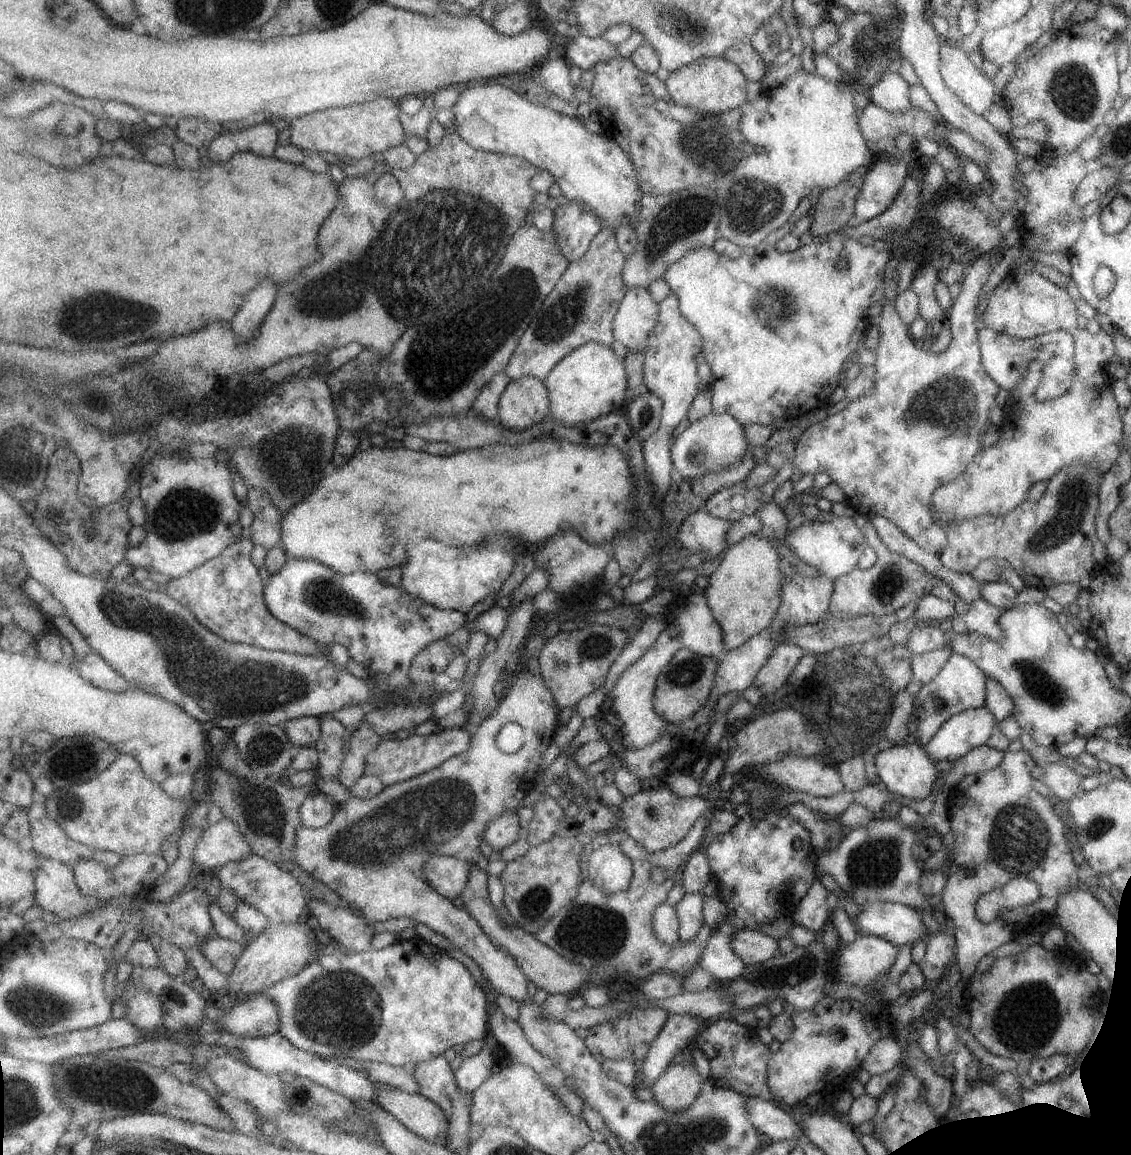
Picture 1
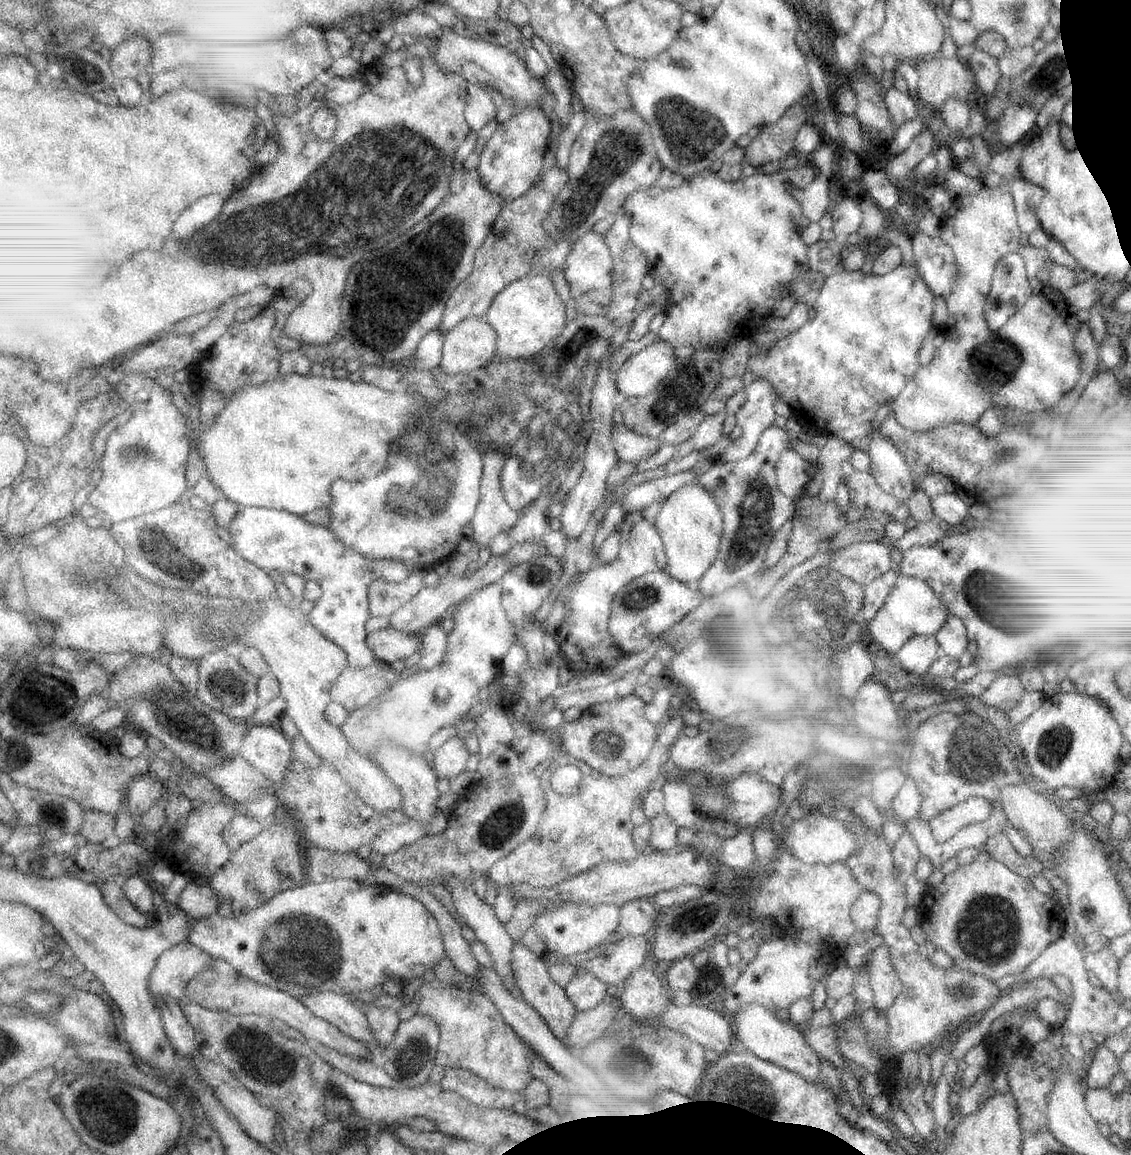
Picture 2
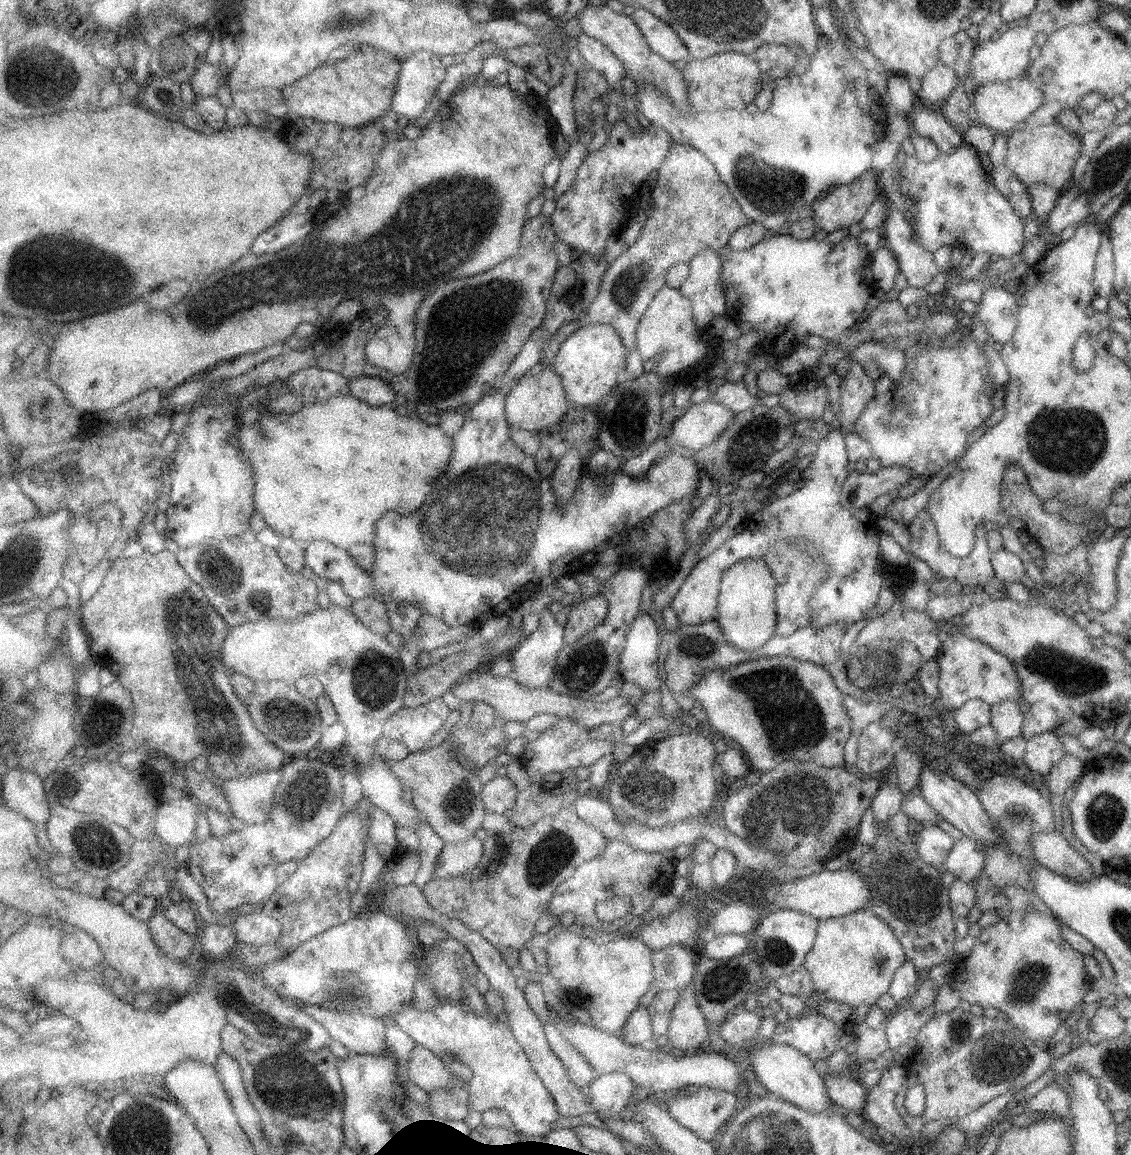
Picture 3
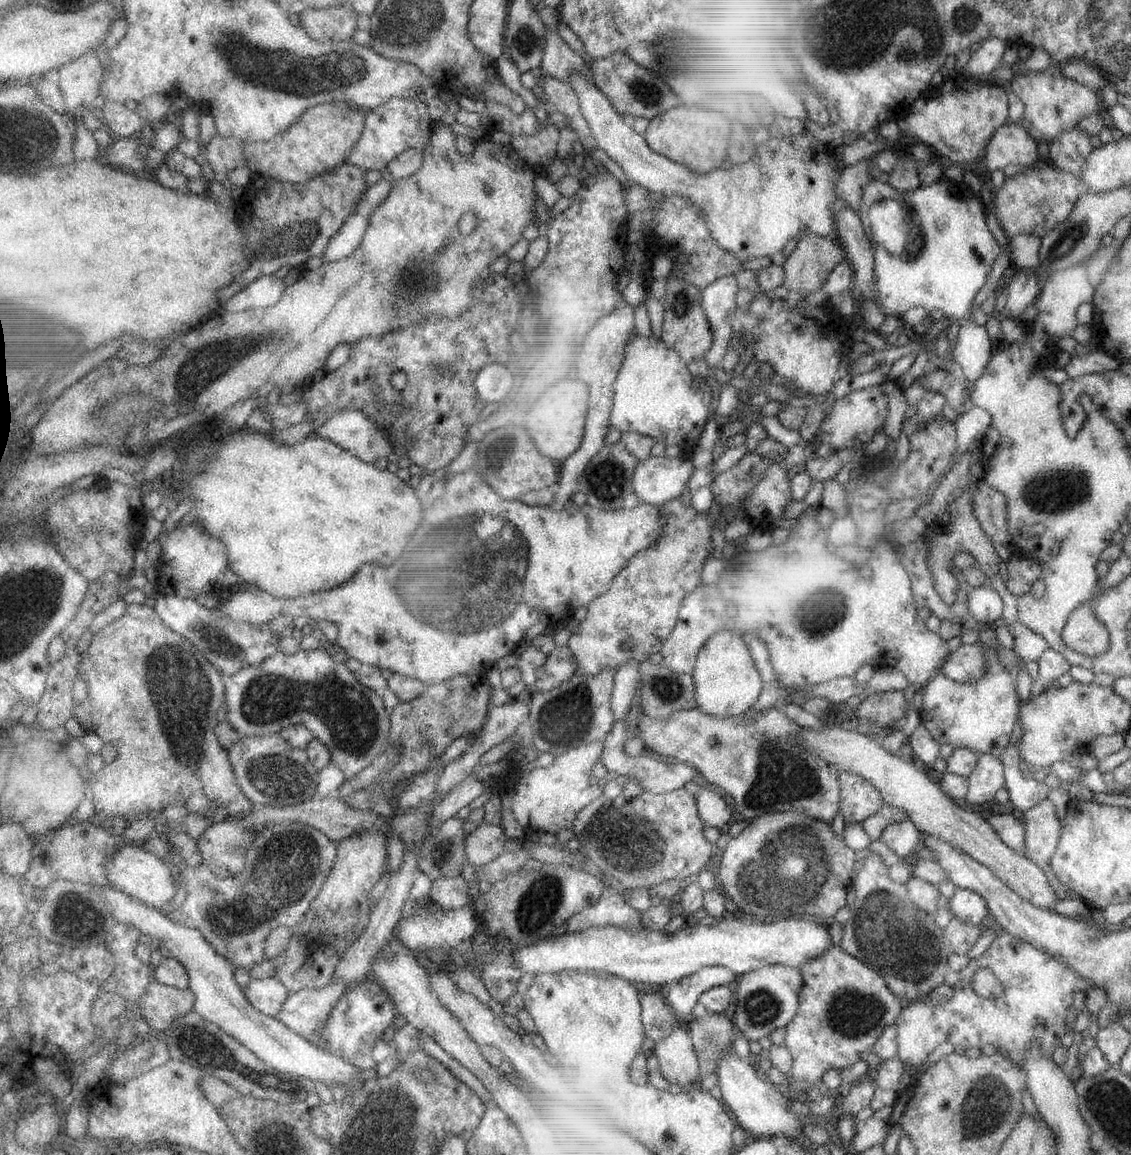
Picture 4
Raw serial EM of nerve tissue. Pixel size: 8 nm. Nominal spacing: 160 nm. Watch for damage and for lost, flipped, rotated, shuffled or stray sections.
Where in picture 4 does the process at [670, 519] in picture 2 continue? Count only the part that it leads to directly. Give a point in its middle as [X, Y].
[728, 681]

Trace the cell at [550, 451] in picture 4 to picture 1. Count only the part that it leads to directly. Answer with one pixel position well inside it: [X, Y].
[588, 384]

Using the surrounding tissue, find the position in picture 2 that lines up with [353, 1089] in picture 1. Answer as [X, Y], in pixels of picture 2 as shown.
[319, 1026]

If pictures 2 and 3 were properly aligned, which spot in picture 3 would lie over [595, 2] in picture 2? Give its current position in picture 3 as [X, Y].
[681, 50]

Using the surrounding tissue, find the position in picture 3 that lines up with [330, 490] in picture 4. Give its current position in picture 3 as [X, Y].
[348, 432]

